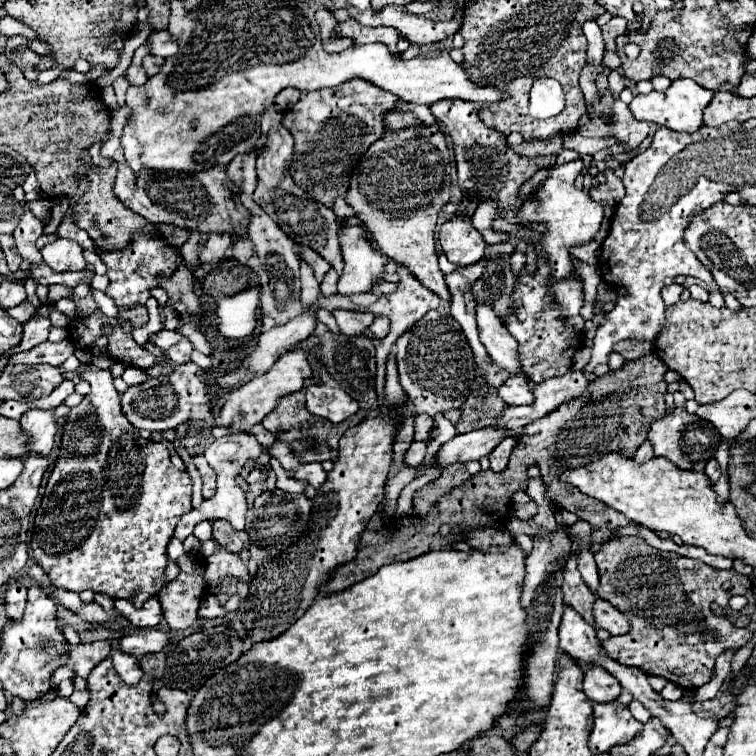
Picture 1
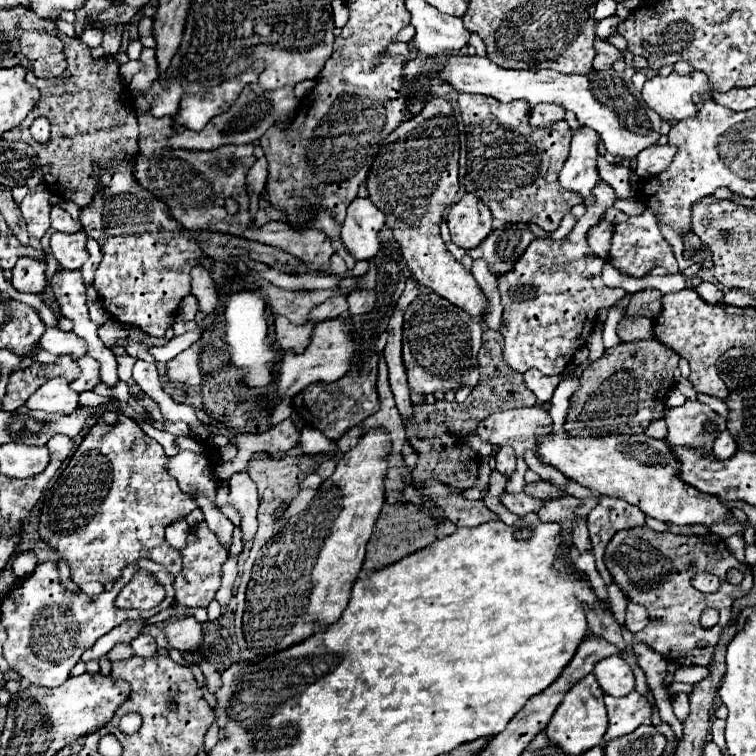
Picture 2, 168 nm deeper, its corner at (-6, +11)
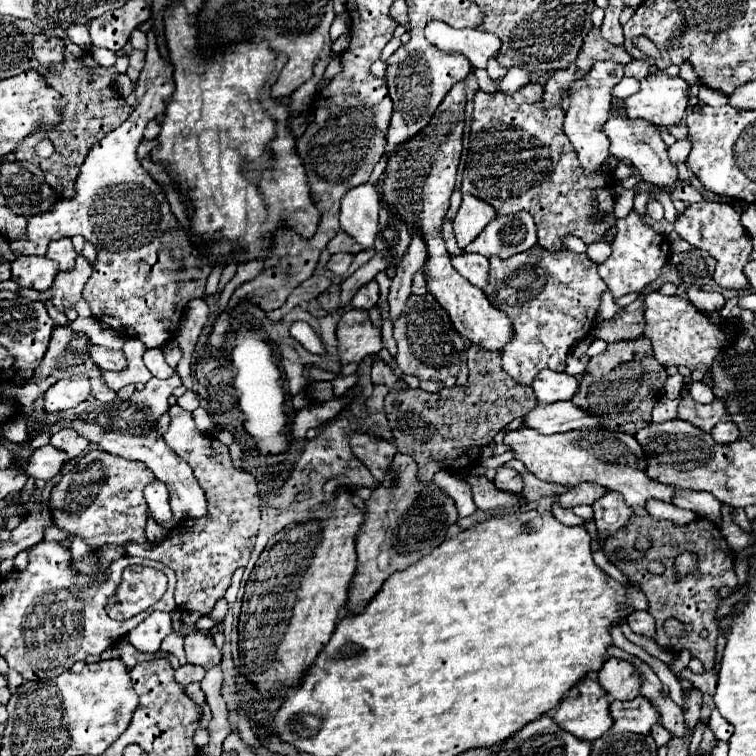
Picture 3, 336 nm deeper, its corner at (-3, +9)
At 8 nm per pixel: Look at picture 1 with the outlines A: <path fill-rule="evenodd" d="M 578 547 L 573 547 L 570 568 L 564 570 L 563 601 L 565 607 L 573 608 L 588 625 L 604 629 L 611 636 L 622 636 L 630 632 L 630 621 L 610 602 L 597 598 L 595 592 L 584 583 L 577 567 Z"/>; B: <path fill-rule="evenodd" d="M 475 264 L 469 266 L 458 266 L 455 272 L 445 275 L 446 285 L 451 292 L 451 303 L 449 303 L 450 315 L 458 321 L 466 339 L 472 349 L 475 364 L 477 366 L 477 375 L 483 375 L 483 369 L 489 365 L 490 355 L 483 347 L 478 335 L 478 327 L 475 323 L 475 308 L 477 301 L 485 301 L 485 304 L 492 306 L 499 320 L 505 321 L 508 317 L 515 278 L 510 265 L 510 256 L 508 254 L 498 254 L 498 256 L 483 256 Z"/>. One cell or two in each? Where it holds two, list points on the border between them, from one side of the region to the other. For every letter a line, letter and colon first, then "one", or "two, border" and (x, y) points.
A: two, border (597, 598), (592, 606), (592, 614), (598, 628)
B: two, border (456, 271), (470, 280), (471, 290), (476, 301)

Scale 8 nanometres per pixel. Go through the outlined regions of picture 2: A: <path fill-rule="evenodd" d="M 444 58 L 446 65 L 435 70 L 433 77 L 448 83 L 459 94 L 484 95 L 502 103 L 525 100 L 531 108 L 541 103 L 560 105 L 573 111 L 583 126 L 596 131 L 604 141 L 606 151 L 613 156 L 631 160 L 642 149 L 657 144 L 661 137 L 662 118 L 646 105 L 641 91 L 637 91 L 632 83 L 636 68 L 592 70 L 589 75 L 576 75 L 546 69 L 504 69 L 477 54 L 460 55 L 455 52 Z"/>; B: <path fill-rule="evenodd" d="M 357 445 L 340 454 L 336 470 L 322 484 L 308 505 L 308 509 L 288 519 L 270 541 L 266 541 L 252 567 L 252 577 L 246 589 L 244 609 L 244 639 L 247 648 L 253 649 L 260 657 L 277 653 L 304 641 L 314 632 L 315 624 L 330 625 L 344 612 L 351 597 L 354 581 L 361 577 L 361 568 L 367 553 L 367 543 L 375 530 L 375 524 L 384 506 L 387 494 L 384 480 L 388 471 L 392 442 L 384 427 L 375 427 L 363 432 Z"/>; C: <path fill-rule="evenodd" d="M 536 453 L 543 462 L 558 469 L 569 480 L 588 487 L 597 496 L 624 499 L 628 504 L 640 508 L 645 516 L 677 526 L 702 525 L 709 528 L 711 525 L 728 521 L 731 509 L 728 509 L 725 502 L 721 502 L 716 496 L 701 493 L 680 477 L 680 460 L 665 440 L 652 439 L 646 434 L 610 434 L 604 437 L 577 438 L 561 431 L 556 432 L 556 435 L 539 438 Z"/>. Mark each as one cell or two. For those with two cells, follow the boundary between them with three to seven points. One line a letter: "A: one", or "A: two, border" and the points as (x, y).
A: one
B: one
C: one

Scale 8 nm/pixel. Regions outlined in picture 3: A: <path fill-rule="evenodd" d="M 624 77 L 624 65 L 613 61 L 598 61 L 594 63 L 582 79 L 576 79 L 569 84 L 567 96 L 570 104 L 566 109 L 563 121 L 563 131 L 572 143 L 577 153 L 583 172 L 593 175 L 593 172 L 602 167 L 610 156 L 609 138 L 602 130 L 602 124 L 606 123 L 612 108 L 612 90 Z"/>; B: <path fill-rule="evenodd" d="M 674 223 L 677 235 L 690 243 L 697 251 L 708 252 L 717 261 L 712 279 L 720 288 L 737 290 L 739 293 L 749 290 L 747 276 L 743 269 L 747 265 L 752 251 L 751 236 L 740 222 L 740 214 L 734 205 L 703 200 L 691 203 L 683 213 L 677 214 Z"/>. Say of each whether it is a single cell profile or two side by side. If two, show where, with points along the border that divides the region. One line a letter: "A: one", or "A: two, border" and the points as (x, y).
A: one
B: one

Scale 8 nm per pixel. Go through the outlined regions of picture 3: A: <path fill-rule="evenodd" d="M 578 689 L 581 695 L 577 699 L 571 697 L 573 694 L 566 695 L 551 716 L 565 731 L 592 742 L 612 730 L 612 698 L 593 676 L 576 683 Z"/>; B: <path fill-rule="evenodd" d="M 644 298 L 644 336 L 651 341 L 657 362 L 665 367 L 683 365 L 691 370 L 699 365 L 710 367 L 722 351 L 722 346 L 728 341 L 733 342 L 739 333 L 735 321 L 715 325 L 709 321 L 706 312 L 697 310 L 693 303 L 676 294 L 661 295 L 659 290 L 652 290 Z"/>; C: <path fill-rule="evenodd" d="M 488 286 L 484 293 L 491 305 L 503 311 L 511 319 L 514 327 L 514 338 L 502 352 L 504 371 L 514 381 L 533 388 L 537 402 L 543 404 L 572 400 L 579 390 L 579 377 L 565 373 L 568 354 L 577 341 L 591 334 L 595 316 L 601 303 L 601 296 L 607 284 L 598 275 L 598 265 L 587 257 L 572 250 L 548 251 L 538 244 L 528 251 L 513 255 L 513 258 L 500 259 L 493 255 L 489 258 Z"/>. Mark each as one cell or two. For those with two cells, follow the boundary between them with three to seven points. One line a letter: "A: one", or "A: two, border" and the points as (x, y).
A: one
B: one
C: two, border (563, 372), (544, 368), (532, 380), (530, 386)

